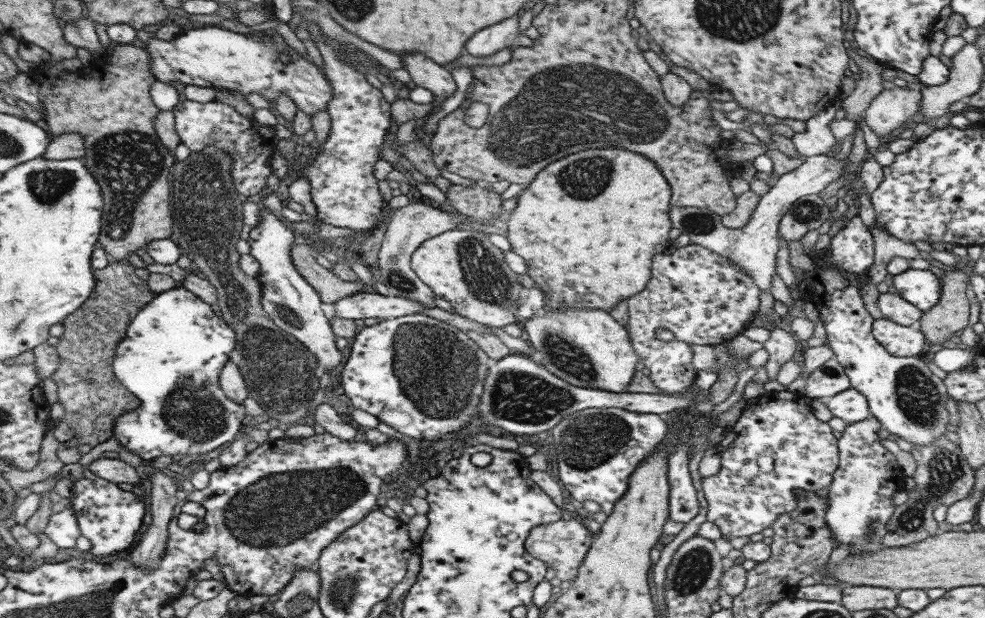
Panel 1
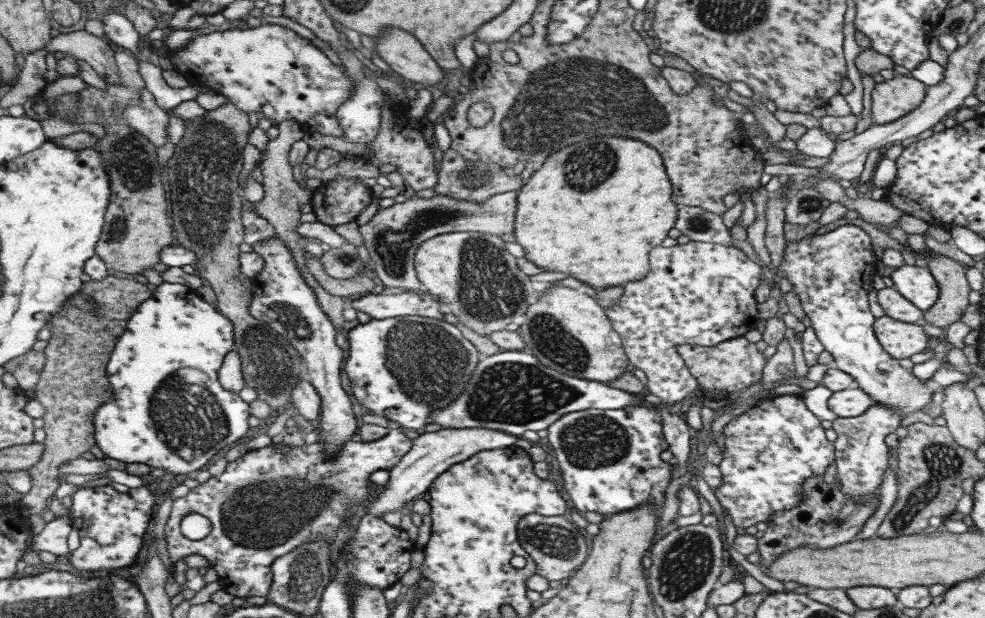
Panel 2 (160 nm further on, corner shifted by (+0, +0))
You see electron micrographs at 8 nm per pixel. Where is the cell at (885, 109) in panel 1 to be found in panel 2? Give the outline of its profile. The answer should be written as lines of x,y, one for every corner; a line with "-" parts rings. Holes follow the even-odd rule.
892,72
891,79
875,83
870,93
870,120
875,125
896,121
923,100
926,84

